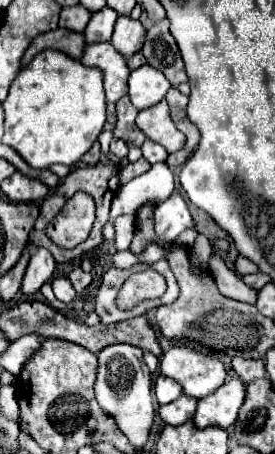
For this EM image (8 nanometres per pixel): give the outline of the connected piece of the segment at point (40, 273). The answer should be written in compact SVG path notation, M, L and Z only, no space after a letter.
M37 247L31 255L27 273L23 277L23 285L21 285L21 293L25 295L35 295L43 283L47 283L51 279L55 271L55 259L47 249Z

